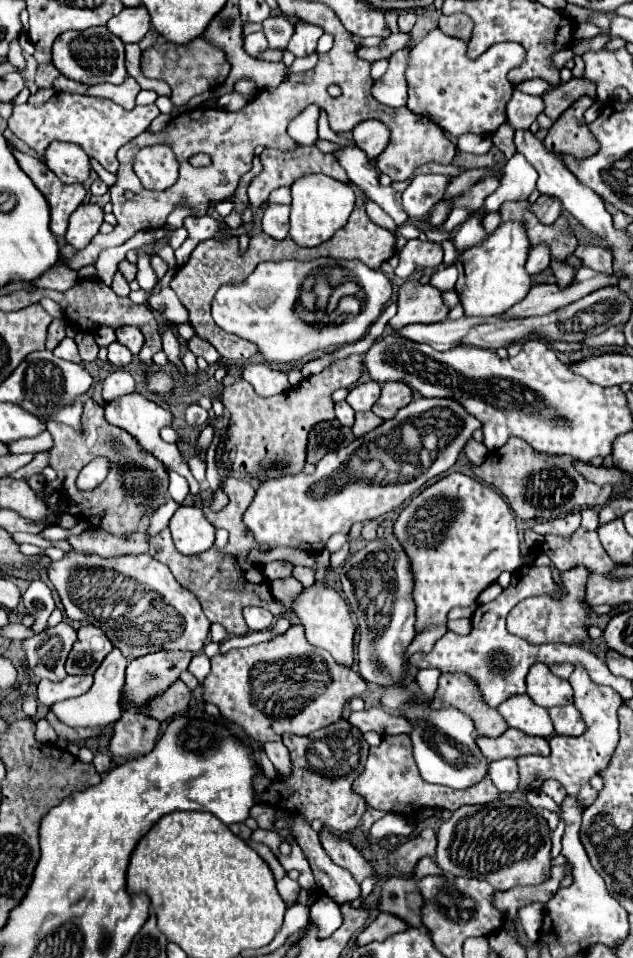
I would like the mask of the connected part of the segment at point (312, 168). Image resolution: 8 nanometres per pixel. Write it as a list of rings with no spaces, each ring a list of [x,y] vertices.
[[[297,146],[295,150],[263,150],[261,152],[261,164],[263,164],[261,174],[257,174],[247,188],[249,202],[255,204],[255,206],[261,204],[261,202],[267,202],[271,190],[275,190],[279,186],[291,186],[295,178],[301,178],[301,176],[311,174],[311,172],[329,174],[331,178],[335,178],[339,182],[349,182],[349,178],[345,176],[345,170],[337,164],[335,156],[333,154],[323,154],[315,146]]]

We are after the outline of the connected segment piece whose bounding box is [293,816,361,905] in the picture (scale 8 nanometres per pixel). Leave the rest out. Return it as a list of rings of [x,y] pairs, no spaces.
[[[301,816],[295,818],[293,834],[305,858],[309,860],[315,882],[321,888],[321,892],[331,896],[338,905],[355,900],[361,892],[359,884],[353,880],[353,876],[345,868],[337,868],[337,864],[331,862],[331,858],[325,854],[319,842],[319,834],[313,832],[313,828]]]

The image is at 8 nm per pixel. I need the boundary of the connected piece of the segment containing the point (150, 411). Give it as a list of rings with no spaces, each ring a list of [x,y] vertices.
[[[131,392],[129,396],[119,396],[117,400],[113,400],[113,404],[103,404],[103,408],[105,408],[105,418],[107,418],[113,426],[119,426],[119,428],[127,430],[129,434],[133,434],[133,436],[139,440],[139,444],[141,444],[147,452],[151,452],[155,458],[159,458],[169,470],[175,470],[175,472],[179,472],[181,476],[185,476],[187,482],[189,482],[189,488],[191,488],[191,496],[197,498],[197,494],[199,494],[199,490],[201,490],[201,488],[199,488],[199,482],[193,478],[193,474],[191,474],[187,462],[183,460],[181,452],[177,450],[177,446],[171,446],[171,444],[163,442],[161,436],[159,436],[159,430],[161,430],[161,428],[173,426],[173,420],[175,420],[175,418],[173,418],[173,414],[171,414],[169,410],[165,410],[163,406],[159,406],[157,402],[145,398],[145,396],[139,394],[139,392]]]

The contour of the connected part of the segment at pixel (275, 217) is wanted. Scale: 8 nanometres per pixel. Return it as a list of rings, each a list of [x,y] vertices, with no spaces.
[[[269,204],[263,214],[263,232],[275,240],[283,240],[289,234],[289,206]]]

